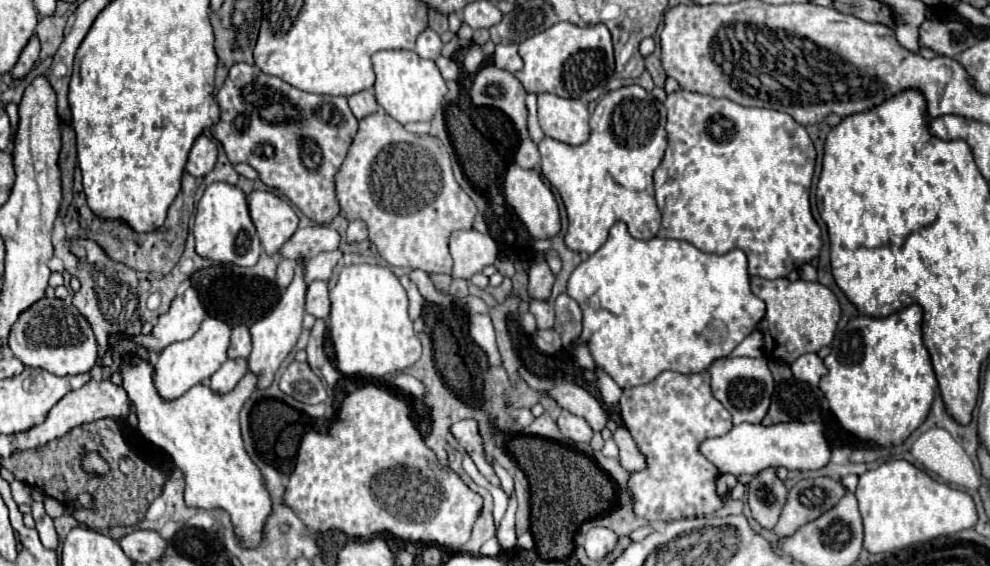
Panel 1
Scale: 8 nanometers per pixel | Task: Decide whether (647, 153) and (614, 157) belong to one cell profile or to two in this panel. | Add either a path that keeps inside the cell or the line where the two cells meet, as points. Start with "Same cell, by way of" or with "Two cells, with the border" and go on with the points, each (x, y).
Same cell, by way of (634, 158)

